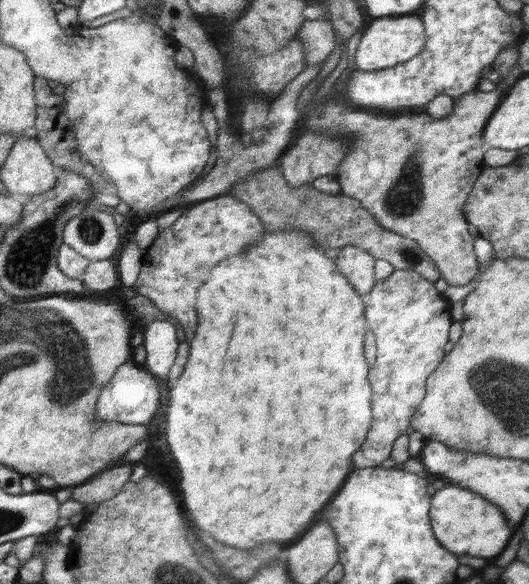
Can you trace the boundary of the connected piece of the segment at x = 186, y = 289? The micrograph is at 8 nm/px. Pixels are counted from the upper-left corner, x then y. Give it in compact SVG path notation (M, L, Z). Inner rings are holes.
M227 193L198 202L172 225L158 230L153 243L144 252L144 266L131 289L135 295L150 299L159 311L177 319L177 327L181 327L186 341L190 341L195 335L197 289L207 279L203 271L215 267L221 259L241 253L243 247L255 247L255 242L265 232L261 219L251 208Z

